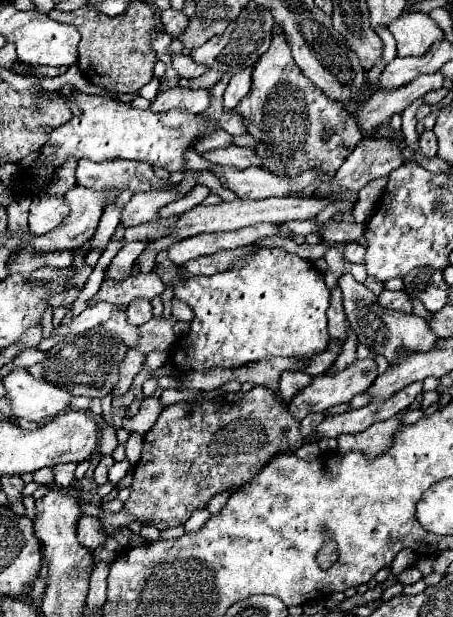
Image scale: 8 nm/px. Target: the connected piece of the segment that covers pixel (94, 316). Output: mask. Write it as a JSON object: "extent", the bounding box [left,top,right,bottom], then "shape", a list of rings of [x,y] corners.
{"extent":[53,302,127,336],"shape":[[[99,302],[95,306],[89,306],[85,308],[73,322],[69,324],[61,324],[53,330],[53,336],[67,336],[67,334],[79,334],[79,332],[85,332],[85,330],[91,330],[95,326],[101,326],[105,324],[113,312],[125,312],[127,306],[117,306],[117,304],[107,304],[107,302]]]}

